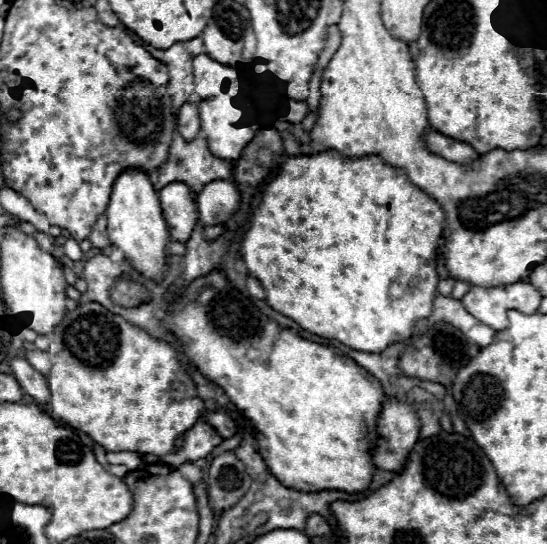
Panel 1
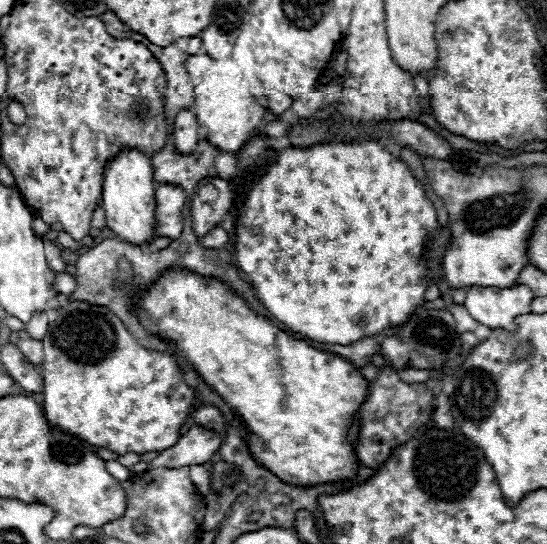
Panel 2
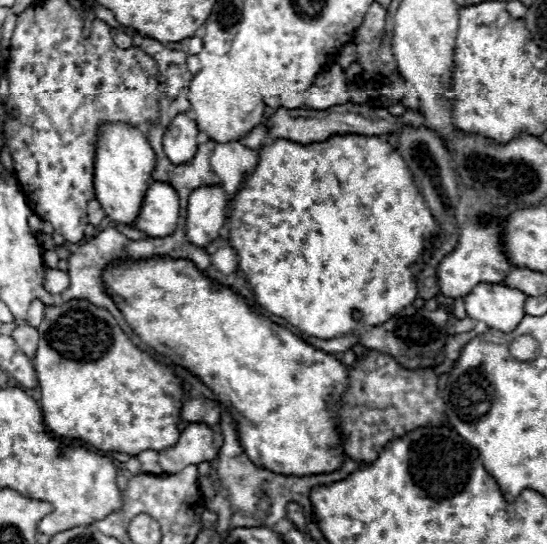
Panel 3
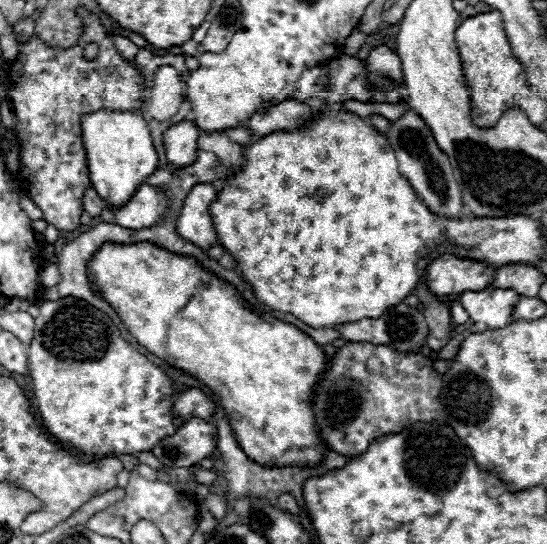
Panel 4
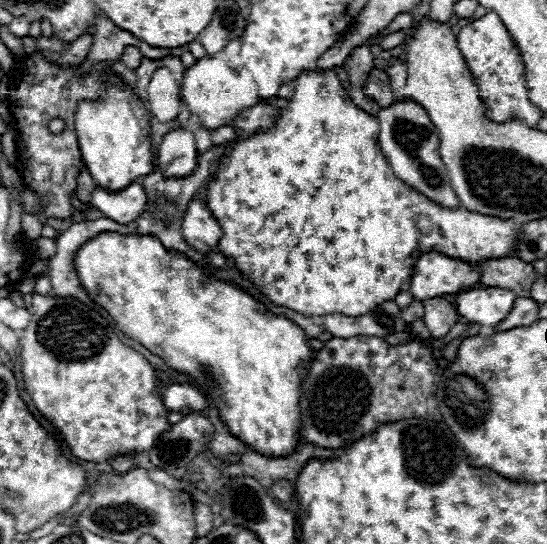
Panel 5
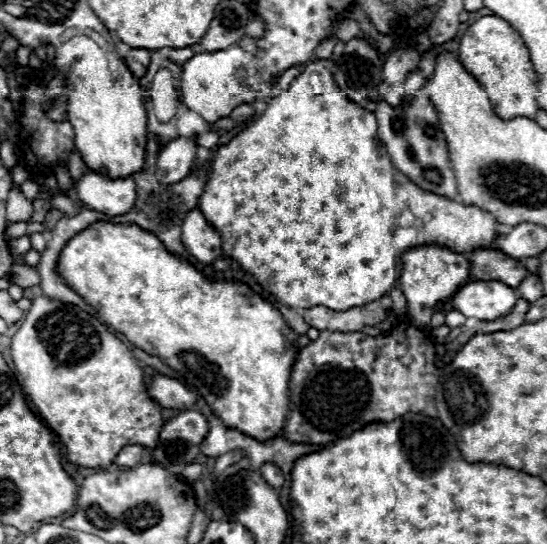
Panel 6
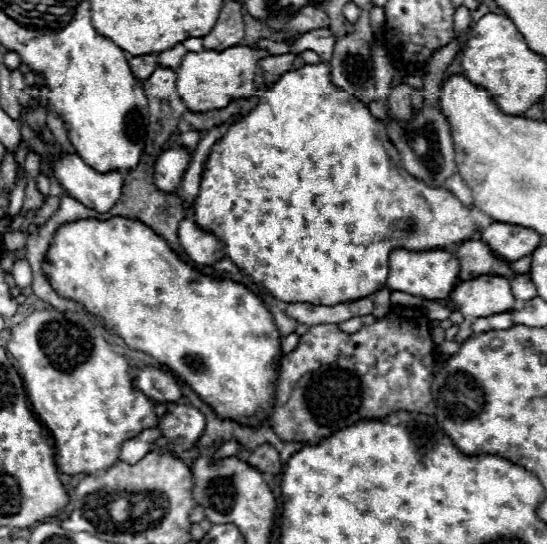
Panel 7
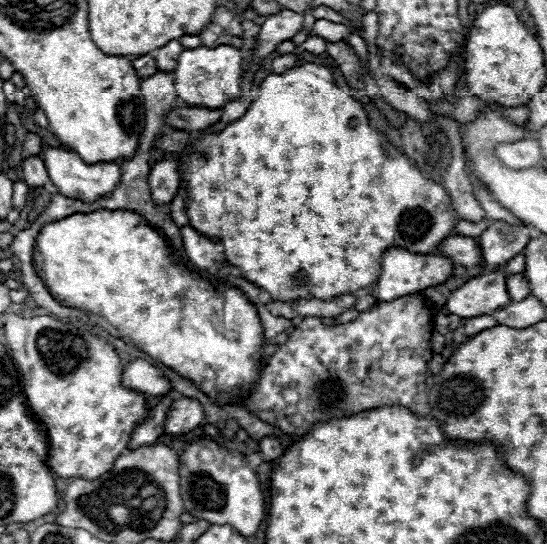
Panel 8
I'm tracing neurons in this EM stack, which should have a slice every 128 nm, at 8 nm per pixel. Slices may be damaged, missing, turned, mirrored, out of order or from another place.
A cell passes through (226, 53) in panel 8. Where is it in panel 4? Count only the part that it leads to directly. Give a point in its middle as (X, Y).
(221, 101)

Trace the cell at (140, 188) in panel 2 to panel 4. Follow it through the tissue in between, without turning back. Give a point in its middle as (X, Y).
(118, 145)

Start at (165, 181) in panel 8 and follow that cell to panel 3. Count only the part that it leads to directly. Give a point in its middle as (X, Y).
(180, 142)

